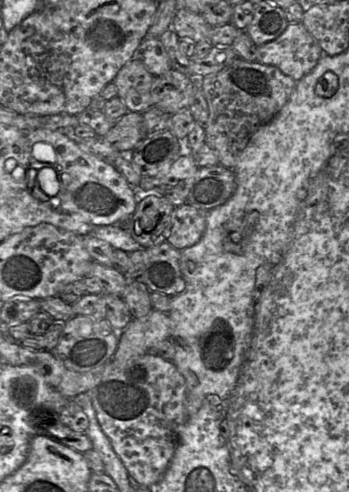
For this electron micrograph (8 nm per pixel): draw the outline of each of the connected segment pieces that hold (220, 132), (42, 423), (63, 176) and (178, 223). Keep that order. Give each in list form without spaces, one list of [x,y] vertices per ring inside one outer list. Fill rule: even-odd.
[[[237,59],[221,71],[200,79],[199,85],[207,101],[209,113],[204,126],[206,144],[217,152],[221,166],[229,169],[236,167],[253,134],[286,105],[296,83],[275,66],[242,59]]]
[[[38,406],[31,412],[31,424],[36,434],[50,437],[80,453],[93,449],[93,444],[86,433],[78,433],[64,425],[60,414],[46,406]]]
[[[37,129],[26,132],[26,152],[31,169],[53,169],[59,183],[58,194],[50,197],[40,190],[42,180],[37,178],[30,192],[37,200],[48,202],[53,208],[83,219],[95,228],[117,225],[122,218],[133,215],[138,204],[138,191],[129,185],[111,162],[84,151],[75,139],[62,131]]]
[[[188,203],[175,207],[173,226],[166,242],[179,251],[196,245],[205,233],[207,215],[208,211]]]

